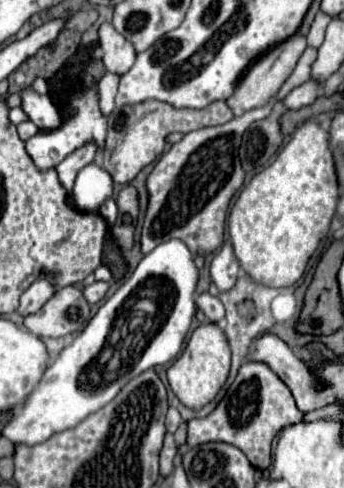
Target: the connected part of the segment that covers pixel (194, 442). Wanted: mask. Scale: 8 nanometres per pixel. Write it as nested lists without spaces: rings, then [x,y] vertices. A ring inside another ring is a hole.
[[[245,361],[239,367],[235,381],[229,385],[227,395],[217,403],[217,407],[201,419],[191,419],[187,423],[187,445],[197,447],[209,441],[223,441],[235,445],[245,453],[255,469],[267,469],[271,463],[271,443],[273,437],[291,423],[299,423],[303,413],[297,409],[289,387],[271,371],[269,365],[259,361]]]

